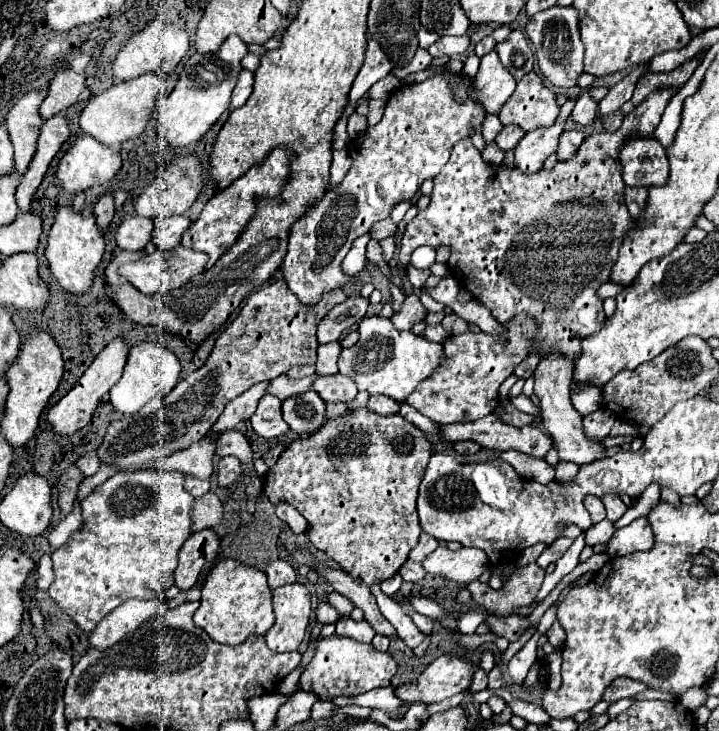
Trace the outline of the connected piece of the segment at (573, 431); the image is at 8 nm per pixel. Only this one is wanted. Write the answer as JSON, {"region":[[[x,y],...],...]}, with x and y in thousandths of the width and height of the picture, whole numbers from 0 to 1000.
{"region":[[[765,480],[748,502],[743,505],[743,538],[751,543],[751,560],[754,560],[754,581],[762,587],[765,598],[771,601],[776,611],[776,622],[784,631],[796,631],[801,636],[815,636],[832,628],[840,628],[840,609],[837,603],[821,601],[812,592],[809,570],[793,551],[793,529],[796,529],[796,508],[798,497],[787,491],[787,486],[776,486],[776,480]]]}

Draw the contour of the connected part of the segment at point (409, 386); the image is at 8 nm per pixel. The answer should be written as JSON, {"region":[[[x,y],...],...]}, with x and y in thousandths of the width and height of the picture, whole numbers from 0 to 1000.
{"region":[[[509,434],[503,436],[498,456],[501,466],[487,477],[476,477],[470,491],[473,510],[487,516],[498,535],[512,535],[515,540],[537,540],[559,551],[579,532],[579,527],[615,497],[612,469],[601,469],[587,458],[576,458],[573,453],[554,453],[542,436]]]}

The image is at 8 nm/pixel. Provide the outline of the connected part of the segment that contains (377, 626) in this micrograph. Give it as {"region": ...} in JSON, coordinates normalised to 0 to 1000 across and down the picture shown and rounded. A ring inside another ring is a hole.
{"region":[[[445,776],[445,787],[456,792],[456,798],[465,803],[465,808],[481,814],[495,830],[501,830],[506,836],[506,850],[515,852],[515,858],[526,869],[537,869],[540,874],[554,874],[548,858],[542,858],[542,852],[537,847],[531,847],[531,839],[526,836],[526,828],[523,828],[520,814],[515,811],[515,803],[509,803],[501,792],[481,787],[476,778]]]}

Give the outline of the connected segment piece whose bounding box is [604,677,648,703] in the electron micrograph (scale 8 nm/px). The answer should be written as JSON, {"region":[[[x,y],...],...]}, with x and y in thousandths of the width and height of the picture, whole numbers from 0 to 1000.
{"region":[[[862,926],[857,929],[840,948],[840,956],[854,962],[860,956],[868,956],[868,953],[882,953],[893,945],[898,945],[901,937],[898,934],[890,934],[890,932],[879,932],[879,929],[871,929],[871,926]]]}

